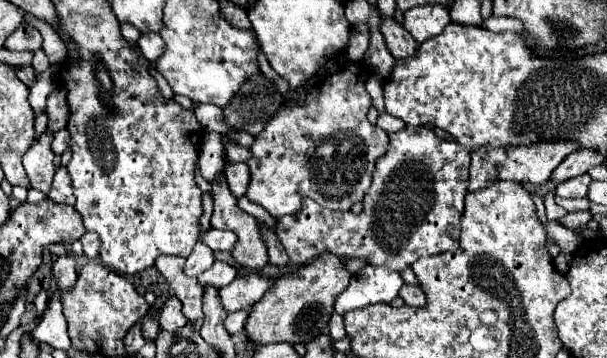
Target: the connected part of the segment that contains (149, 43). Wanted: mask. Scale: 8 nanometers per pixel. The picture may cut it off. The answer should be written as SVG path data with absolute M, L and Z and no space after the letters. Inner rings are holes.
M142 34L138 40L138 46L150 62L158 60L158 56L162 56L162 52L164 52L164 42L160 40L158 34Z

